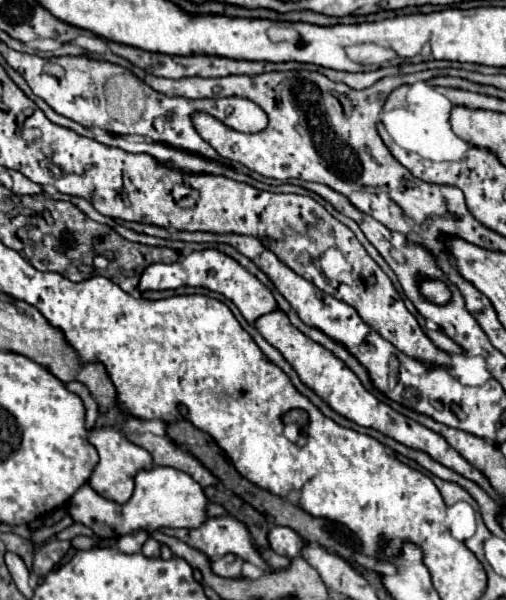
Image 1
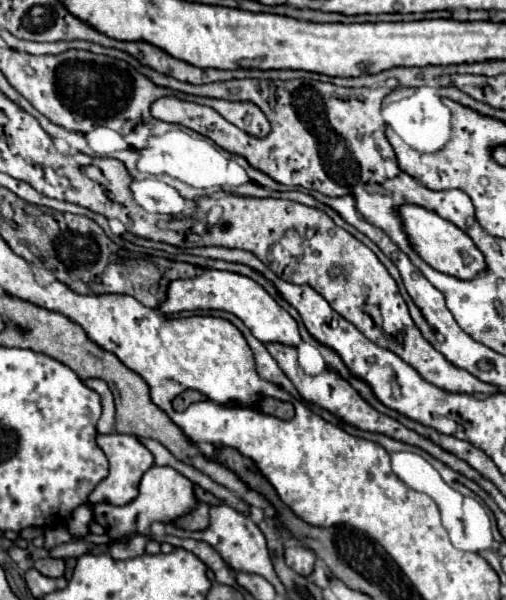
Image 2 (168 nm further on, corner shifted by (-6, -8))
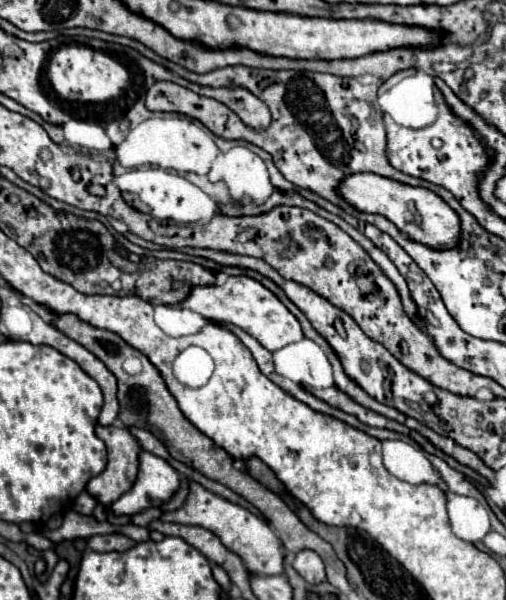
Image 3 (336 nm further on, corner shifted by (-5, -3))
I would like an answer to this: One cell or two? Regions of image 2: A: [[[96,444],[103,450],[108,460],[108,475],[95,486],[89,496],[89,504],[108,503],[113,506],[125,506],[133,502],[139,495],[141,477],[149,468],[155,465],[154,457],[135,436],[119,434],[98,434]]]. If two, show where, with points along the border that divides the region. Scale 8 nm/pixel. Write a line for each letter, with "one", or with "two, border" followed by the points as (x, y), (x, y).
A: one

